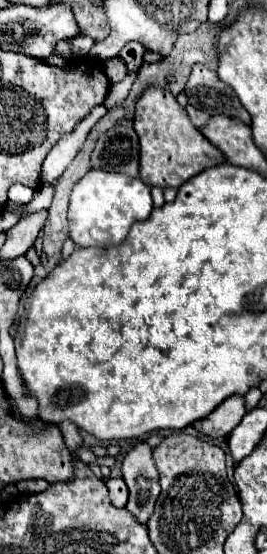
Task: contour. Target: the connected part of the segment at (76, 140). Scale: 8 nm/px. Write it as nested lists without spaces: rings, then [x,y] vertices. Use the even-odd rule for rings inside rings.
[[[97,105],[97,113],[89,113],[71,133],[64,134],[60,137],[59,141],[55,145],[53,151],[49,151],[49,155],[45,157],[45,163],[43,163],[43,173],[41,173],[41,181],[43,183],[53,183],[57,181],[67,165],[75,159],[77,151],[81,149],[86,138],[87,133],[91,131],[91,127],[105,115],[105,107],[103,105]]]

